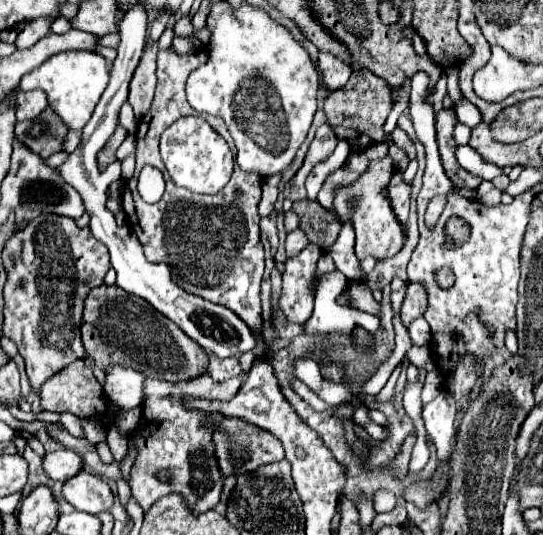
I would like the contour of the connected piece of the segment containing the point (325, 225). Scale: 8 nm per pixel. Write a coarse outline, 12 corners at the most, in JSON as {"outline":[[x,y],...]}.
{"outline":[[296,201],[310,243],[324,251],[340,233],[340,223],[318,201]]}

